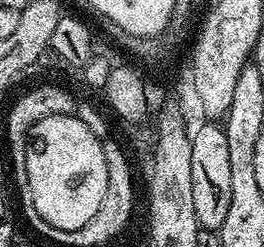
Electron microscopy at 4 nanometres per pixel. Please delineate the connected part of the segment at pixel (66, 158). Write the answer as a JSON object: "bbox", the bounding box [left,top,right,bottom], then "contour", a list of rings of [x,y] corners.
{"bbox":[26,114,108,231],"contour":[[[77,114],[44,117],[42,122],[35,124],[33,131],[26,139],[27,188],[30,193],[28,200],[36,207],[36,212],[48,221],[50,227],[61,231],[78,231],[84,225],[88,225],[88,221],[92,221],[92,217],[96,217],[96,209],[100,209],[100,204],[104,201],[104,193],[108,193],[108,161],[103,140],[98,140],[97,133],[84,120],[78,118]]]}

